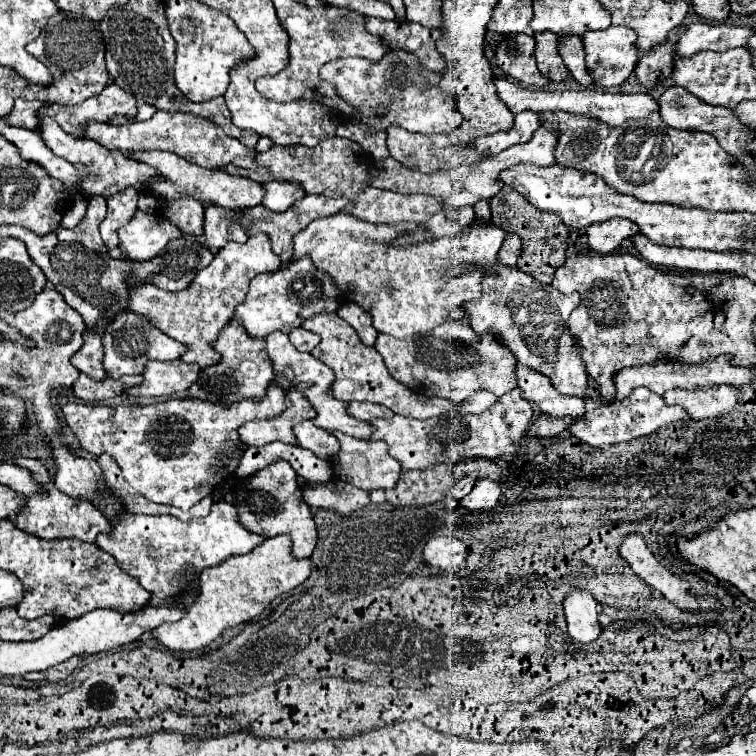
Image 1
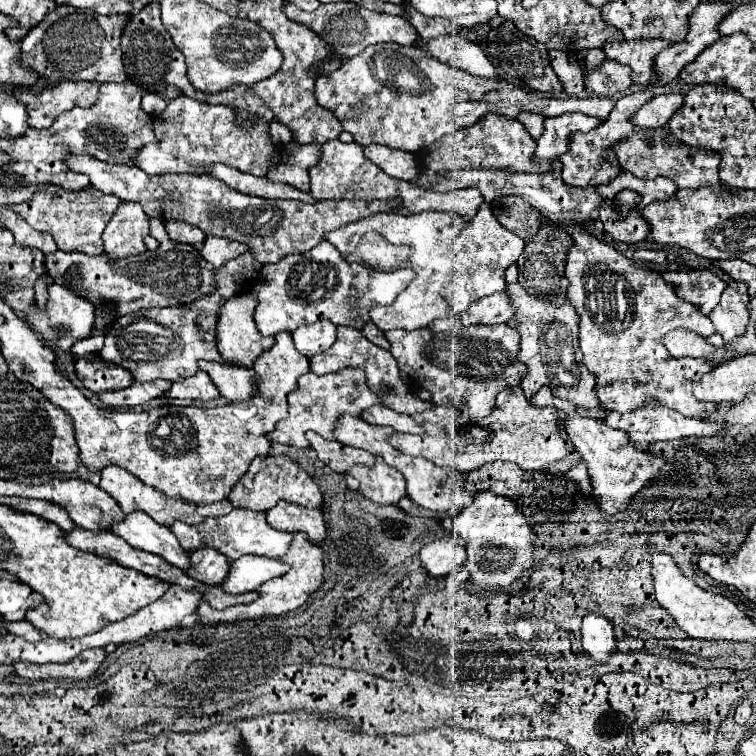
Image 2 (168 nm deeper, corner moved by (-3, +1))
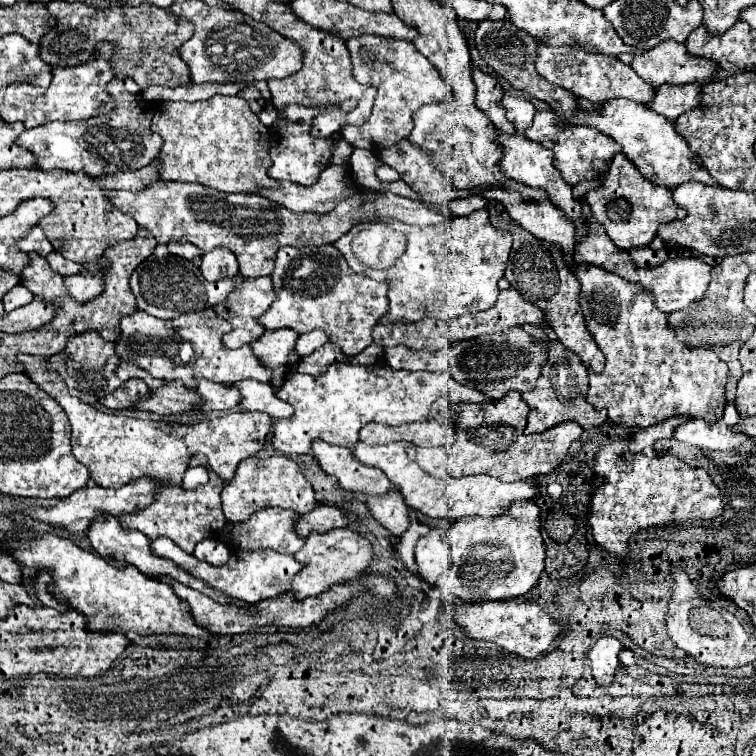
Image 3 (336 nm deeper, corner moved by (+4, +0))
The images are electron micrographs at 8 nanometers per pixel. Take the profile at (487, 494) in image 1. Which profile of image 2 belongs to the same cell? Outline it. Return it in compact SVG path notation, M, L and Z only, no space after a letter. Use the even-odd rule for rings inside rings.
M489 491L477 493L475 503L463 509L455 517L455 531L465 541L467 561L461 569L469 573L469 581L475 589L491 593L509 593L525 571L533 569L533 529L525 521L521 507L507 497L493 495Z

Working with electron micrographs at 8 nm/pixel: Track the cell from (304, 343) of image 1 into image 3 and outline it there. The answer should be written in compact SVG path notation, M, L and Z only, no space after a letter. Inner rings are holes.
M312 330L312 332L306 332L306 334L300 334L300 338L296 340L296 352L300 358L304 356L310 356L316 348L324 346L328 342L328 334L326 332L320 332L318 330Z

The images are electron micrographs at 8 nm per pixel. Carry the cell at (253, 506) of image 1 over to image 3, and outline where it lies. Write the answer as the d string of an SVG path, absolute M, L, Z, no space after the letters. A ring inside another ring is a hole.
M318 504L312 512L304 514L304 516L298 516L296 518L296 534L300 538L306 538L308 534L312 532L330 532L334 528L344 528L346 526L346 516L334 508L334 506L324 506L324 504Z

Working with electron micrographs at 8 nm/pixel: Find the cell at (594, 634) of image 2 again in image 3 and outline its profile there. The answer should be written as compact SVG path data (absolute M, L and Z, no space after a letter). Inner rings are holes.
M602 636L588 652L592 674L598 684L608 686L614 680L614 672L618 668L618 652L622 650L622 644L612 636Z

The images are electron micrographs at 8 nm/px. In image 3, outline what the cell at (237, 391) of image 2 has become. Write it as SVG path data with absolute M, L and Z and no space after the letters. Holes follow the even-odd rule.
M240 380L234 384L228 384L238 388L240 392L240 410L256 410L256 412L266 412L274 420L276 418L286 418L292 414L292 406L276 396L276 392L270 388L266 382L258 380Z

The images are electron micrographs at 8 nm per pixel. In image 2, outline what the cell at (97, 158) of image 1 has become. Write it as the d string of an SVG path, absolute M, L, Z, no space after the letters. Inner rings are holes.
M69 155L67 157L67 165L73 171L85 173L91 179L91 185L95 189L99 189L105 195L115 195L121 201L133 201L139 203L143 207L143 211L149 217L157 217L161 221L185 221L191 223L195 227L199 227L205 235L217 235L217 237L225 237L231 241L239 241L245 243L251 253L255 255L255 261L261 265L267 263L277 263L279 259L283 259L289 253L305 253L309 249L313 249L317 243L323 241L323 235L329 231L337 231L343 225L355 223L359 219L377 215L377 213L389 213L395 211L399 207L399 199L387 199L387 201L363 201L363 199L339 199L339 201L319 201L315 205L307 205L307 203L299 203L299 201L285 201L285 199L261 199L261 197L251 197L245 193L239 193L235 189L231 189L229 185L225 185L223 181L211 177L211 175L147 175L143 169L139 167L127 167L127 165L111 165L111 163L103 163L99 159L91 159L87 155Z

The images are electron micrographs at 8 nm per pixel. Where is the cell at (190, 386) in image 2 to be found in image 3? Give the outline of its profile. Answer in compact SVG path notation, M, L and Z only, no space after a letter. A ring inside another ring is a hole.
M200 380L196 388L192 388L200 396L198 408L204 412L210 410L230 410L240 402L240 394L236 388L228 388L224 384Z

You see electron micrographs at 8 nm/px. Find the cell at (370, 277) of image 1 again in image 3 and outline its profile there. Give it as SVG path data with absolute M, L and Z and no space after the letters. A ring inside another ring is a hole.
M476 210L468 216L452 216L436 226L406 226L408 248L402 254L402 272L370 270L362 266L350 252L350 240L358 232L354 226L348 234L334 242L354 272L366 276L390 278L390 312L380 324L418 322L422 318L450 320L464 312L488 310L498 298L498 280L504 276L510 258L512 236L506 230L496 230L488 220L488 210Z

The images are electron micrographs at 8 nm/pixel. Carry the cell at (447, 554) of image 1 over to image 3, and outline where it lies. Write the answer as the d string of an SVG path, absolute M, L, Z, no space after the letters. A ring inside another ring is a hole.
M432 528L428 536L420 538L416 542L414 558L416 558L416 564L418 564L418 576L424 582L434 586L438 582L438 578L452 566L446 530Z

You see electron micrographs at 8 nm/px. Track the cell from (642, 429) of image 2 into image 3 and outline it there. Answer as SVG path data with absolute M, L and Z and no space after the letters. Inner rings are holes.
M728 402L723 417L718 422L708 424L706 420L690 420L676 426L672 438L704 450L732 450L744 440L744 434L730 430L739 421L740 416L734 402Z

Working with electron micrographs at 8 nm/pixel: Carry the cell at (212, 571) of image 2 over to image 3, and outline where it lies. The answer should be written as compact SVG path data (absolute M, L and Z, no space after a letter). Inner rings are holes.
M206 538L206 540L202 540L202 542L196 544L194 556L198 560L204 560L204 562L212 564L212 566L220 566L220 564L226 564L228 562L230 552L228 552L228 548L222 542L212 540L212 538Z

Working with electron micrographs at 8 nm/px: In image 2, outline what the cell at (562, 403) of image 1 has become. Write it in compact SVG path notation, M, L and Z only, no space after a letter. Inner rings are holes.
M543 387L543 391L539 391L539 395L535 395L533 405L535 407L555 407L563 413L565 431L567 431L571 443L575 445L575 449L579 451L579 455L583 457L583 461L587 465L591 485L593 485L593 491L595 491L595 495L593 495L595 503L599 507L599 513L605 515L605 517L611 517L619 511L625 511L631 505L631 501L635 497L641 497L643 489L649 483L655 483L659 477L673 481L675 485L689 485L689 487L695 485L693 477L689 473L687 475L673 475L675 465L669 463L667 459L655 457L651 453L645 453L645 451L639 451L637 447L633 447L629 443L629 437L623 431L613 429L613 427L609 427L609 425L605 425L603 421L597 421L597 419L583 419L579 415L579 411L575 407L571 407L571 403L551 395L547 391L547 387Z

